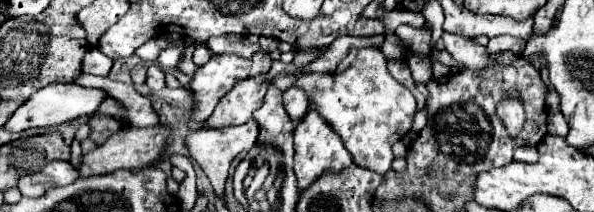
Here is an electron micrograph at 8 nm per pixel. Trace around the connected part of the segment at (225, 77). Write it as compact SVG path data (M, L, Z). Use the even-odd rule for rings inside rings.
M215 54L191 78L191 90L197 98L193 120L207 120L217 102L241 80L249 78L253 60L235 54Z

